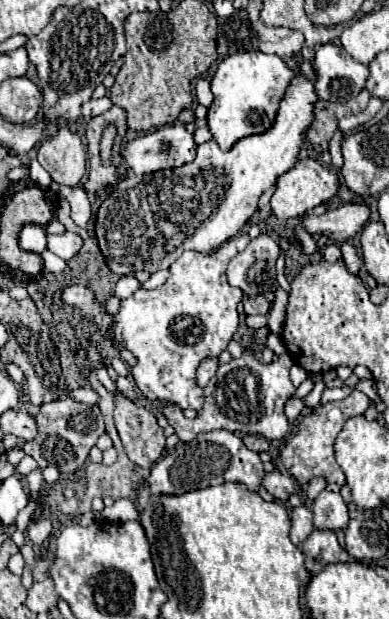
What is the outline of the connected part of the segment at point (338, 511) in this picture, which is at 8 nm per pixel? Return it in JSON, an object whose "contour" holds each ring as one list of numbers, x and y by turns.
{"contour":[[323,490,313,502,315,528,319,530,337,530,345,528,349,522,349,510,343,498,337,492]]}

